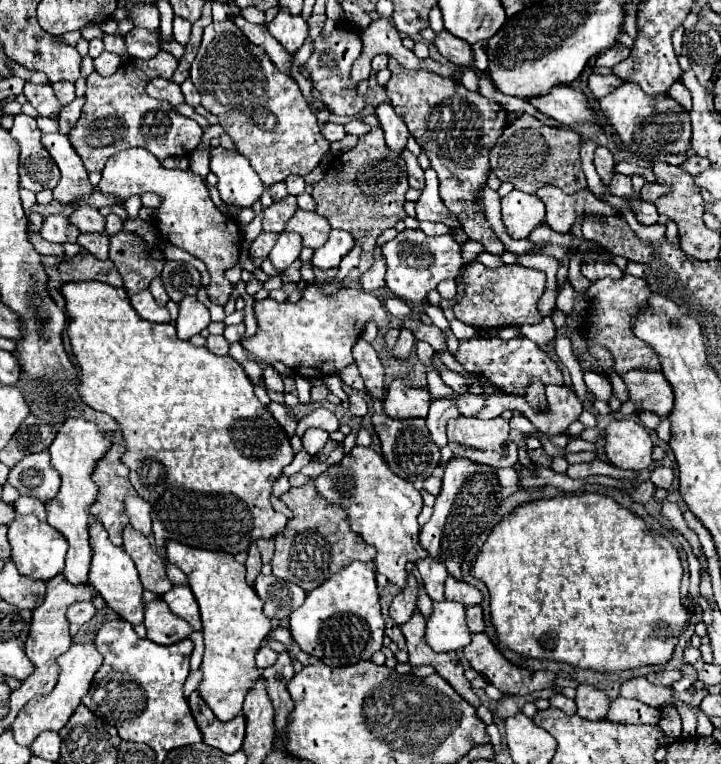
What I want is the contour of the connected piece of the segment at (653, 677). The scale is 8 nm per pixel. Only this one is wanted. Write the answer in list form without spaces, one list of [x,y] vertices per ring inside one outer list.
[[[673,669],[673,671],[661,671],[661,673],[651,673],[647,675],[647,679],[651,683],[661,683],[661,685],[673,685],[675,681],[679,681],[683,675],[679,669]]]

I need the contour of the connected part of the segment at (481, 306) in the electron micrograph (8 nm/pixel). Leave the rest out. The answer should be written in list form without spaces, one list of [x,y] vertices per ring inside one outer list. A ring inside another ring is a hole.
[[[469,263],[463,271],[465,297],[453,307],[455,317],[475,329],[501,329],[507,325],[535,325],[543,321],[537,309],[539,299],[547,289],[545,273],[527,269],[523,265],[503,265],[495,271],[485,269],[481,263]]]

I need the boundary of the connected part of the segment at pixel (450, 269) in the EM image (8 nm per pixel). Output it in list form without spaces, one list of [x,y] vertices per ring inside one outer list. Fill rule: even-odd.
[[[405,229],[395,239],[383,245],[387,259],[385,285],[401,299],[411,303],[423,303],[427,293],[433,291],[441,281],[455,279],[464,264],[460,245],[451,234],[427,237],[421,229]]]

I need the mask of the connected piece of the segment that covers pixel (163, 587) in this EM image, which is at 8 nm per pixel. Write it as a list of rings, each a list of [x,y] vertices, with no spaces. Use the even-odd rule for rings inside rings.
[[[127,525],[123,529],[123,549],[129,553],[129,557],[135,561],[141,583],[147,591],[153,591],[157,595],[167,593],[173,585],[167,579],[167,565],[165,559],[161,559],[151,543],[147,541],[147,537],[135,529],[131,529],[131,525]]]

